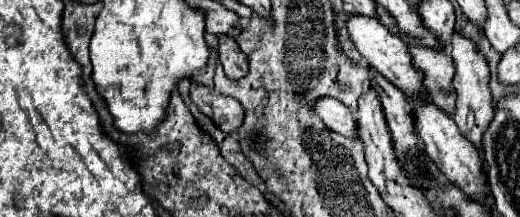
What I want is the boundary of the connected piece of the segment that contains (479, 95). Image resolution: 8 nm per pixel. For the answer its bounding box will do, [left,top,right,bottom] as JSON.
[451,31,493,153]

